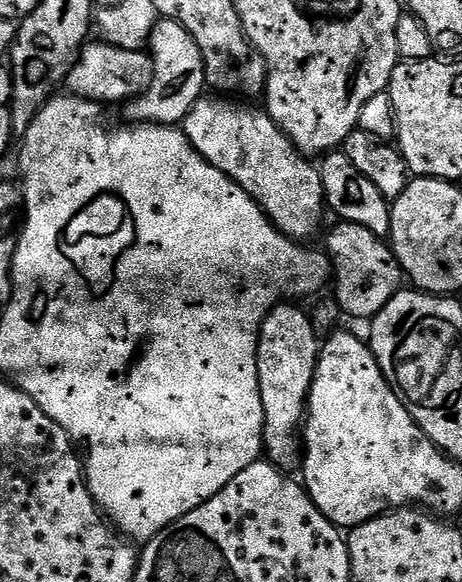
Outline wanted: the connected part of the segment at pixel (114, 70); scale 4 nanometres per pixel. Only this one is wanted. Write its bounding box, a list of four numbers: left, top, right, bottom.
[68,42,153,105]

